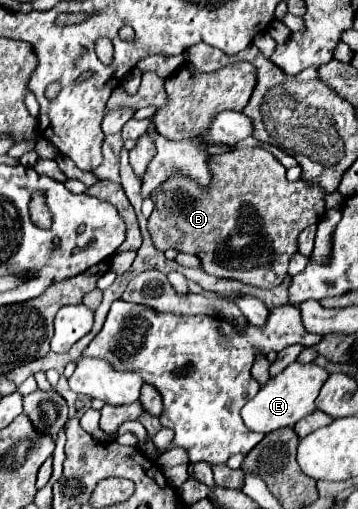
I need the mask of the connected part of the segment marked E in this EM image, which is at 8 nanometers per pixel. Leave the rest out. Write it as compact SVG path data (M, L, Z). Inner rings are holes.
M297 361L291 363L285 371L281 371L267 385L263 385L259 393L241 409L243 423L251 431L259 431L259 433L271 433L275 429L295 425L299 419L315 411L315 399L327 377L329 373L315 363L305 363L305 365Z

